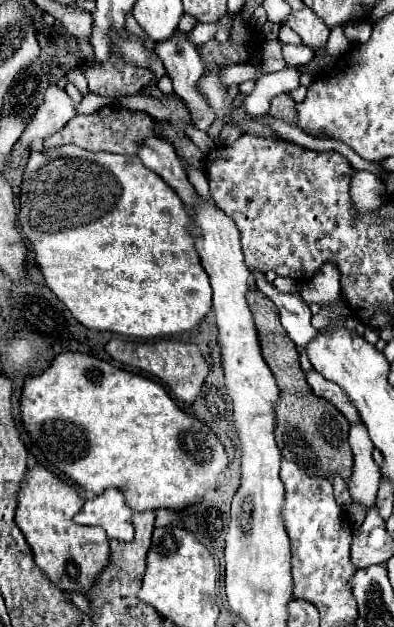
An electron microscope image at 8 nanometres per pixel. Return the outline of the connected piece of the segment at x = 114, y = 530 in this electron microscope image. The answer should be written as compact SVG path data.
M107 489L105 493L85 501L83 509L73 517L77 525L99 525L107 531L109 539L131 541L133 539L133 511L125 505L121 489Z

